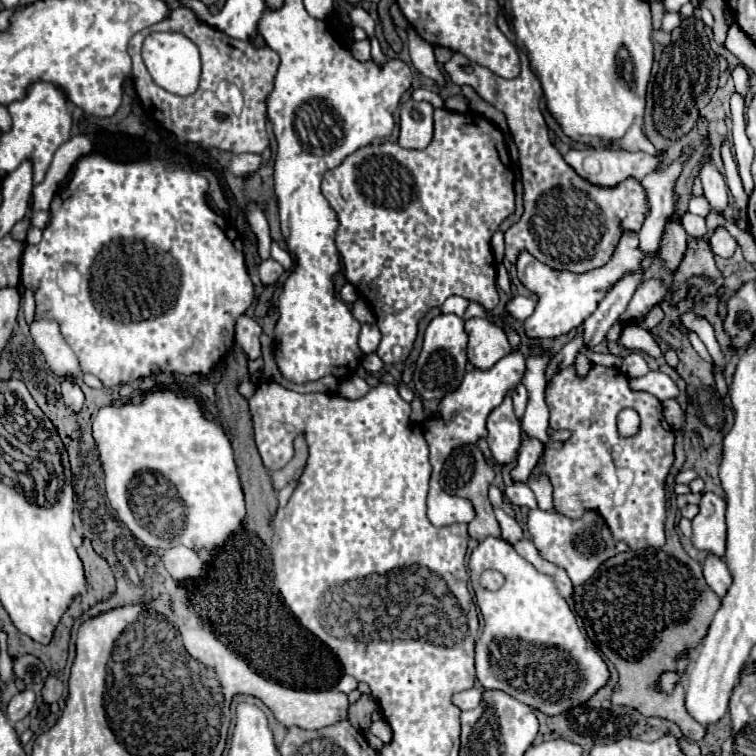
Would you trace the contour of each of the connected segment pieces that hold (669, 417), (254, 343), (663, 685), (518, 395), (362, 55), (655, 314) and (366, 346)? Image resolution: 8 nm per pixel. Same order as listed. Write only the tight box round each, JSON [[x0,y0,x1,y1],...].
[[663,400,685,430],[235,316,261,360],[657,670,683,694],[512,384,528,418],[350,38,371,61],[639,306,664,330],[359,324,381,354]]

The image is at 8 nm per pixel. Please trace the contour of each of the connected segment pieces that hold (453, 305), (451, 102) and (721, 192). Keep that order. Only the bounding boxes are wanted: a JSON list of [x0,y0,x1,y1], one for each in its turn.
[[441,296,467,316],[445,94,469,113],[699,160,729,212]]

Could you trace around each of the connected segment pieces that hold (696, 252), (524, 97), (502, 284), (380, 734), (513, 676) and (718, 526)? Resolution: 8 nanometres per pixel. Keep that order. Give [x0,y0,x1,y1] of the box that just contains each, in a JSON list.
[[670,238,719,302],[445,52,647,272],[497,263,512,296],[369,720,391,742],[469,536,609,716],[693,492,725,556]]

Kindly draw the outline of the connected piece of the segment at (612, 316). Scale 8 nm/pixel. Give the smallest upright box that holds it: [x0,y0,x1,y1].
[583,268,645,348]

